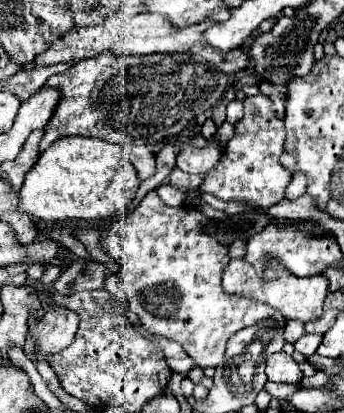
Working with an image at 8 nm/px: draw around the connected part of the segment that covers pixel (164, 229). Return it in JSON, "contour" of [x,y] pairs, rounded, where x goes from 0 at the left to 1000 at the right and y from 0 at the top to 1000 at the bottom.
{"contour":[[[436,462],[372,525],[314,554],[297,574],[297,598],[343,637],[343,695],[360,705],[378,748],[407,768],[413,787],[436,806],[465,806],[517,826],[576,889],[634,889],[651,874],[657,831],[686,801],[756,777],[762,768],[797,768],[820,787],[831,772],[767,734],[738,734],[733,724],[703,724],[645,705],[640,671],[645,651],[669,632],[663,598],[610,579],[587,559],[593,540],[605,545],[605,525],[564,501],[483,501],[459,482],[453,462]]]}

